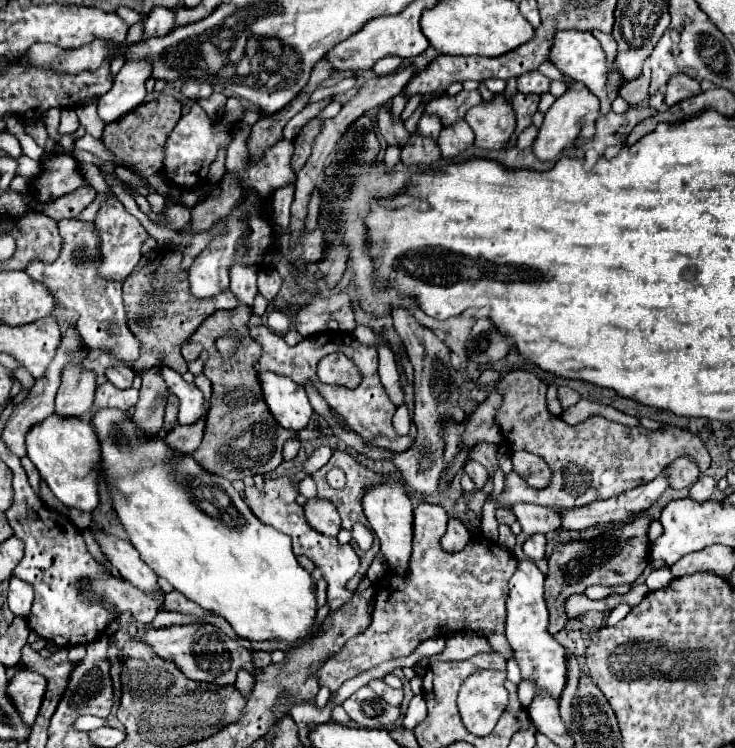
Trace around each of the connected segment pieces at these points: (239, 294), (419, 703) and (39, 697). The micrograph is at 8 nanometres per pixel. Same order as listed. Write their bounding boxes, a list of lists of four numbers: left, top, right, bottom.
[[230,264,258,308],[402,694,427,730],[8,668,46,726]]

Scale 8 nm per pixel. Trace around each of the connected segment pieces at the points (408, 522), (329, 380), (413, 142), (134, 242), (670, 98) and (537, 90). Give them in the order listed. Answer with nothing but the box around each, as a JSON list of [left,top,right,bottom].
[[362,476,414,576],[318,354,362,388],[402,132,440,166],[94,196,148,282],[664,74,702,106],[518,70,550,94]]

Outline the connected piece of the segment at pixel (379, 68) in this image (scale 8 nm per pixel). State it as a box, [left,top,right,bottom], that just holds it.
[372,56,402,76]

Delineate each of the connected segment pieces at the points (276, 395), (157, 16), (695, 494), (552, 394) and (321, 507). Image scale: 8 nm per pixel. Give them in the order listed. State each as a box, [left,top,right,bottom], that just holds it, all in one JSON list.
[[260,372,314,432],[140,8,176,40],[690,476,716,502],[546,385,563,416],[304,498,340,536]]

